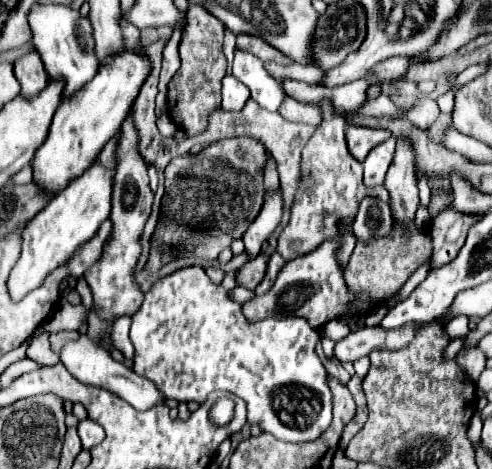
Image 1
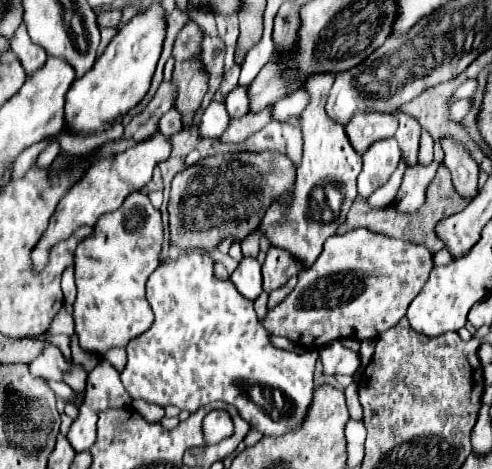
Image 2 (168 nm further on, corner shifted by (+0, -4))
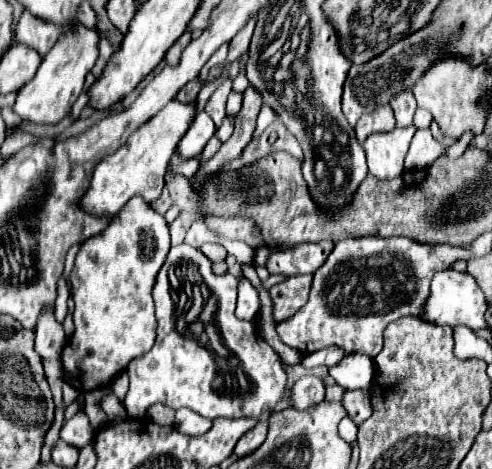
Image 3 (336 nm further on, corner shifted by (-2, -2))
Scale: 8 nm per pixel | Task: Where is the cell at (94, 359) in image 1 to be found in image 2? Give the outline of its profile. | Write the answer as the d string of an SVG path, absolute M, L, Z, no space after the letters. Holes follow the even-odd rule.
M47 346L43 354L27 366L33 376L61 380L69 384L73 390L85 390L87 386L87 370L81 364L67 360L57 346Z

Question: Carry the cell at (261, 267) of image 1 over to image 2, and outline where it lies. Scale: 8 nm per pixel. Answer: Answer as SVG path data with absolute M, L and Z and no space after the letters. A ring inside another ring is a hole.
M271 246L267 252L267 258L263 262L263 290L271 292L285 284L293 274L297 276L301 270L301 264L289 256L289 252L283 252L281 248Z

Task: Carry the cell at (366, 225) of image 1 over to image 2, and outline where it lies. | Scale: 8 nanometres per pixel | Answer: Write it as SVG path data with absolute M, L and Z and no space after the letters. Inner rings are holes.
M403 160L399 162L399 168L393 172L393 176L389 178L389 182L387 184L383 184L381 188L377 188L369 198L367 198L367 204L373 208L383 208L383 206L387 206L391 200L393 200L393 196L395 196L395 192L397 192L397 188L401 186L401 178L403 178L403 172L405 172L405 164L403 164Z

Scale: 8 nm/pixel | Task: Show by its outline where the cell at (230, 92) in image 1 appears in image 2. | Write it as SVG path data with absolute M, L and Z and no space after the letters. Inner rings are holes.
M211 100L211 104L207 106L201 124L199 124L199 132L201 136L209 136L209 138L219 138L225 128L229 126L229 114L225 108L225 102L221 100Z

